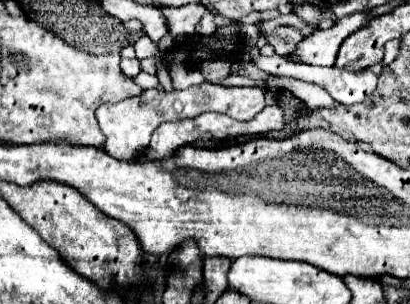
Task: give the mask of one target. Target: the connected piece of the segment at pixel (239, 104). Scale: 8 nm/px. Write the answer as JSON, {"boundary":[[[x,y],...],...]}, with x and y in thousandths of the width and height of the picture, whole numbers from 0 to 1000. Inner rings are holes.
{"boundary":[[[493,273],[478,286],[459,286],[449,299],[385,299],[361,293],[337,319],[317,319],[302,332],[288,332],[278,345],[249,345],[234,365],[239,405],[249,438],[259,444],[254,497],[283,523],[322,530],[337,516],[366,470],[371,431],[405,398],[439,398],[439,391],[468,391],[502,365],[532,365],[546,378],[561,378],[580,398],[610,398],[649,352],[644,339],[644,299],[629,286],[541,286],[517,273]]]}

